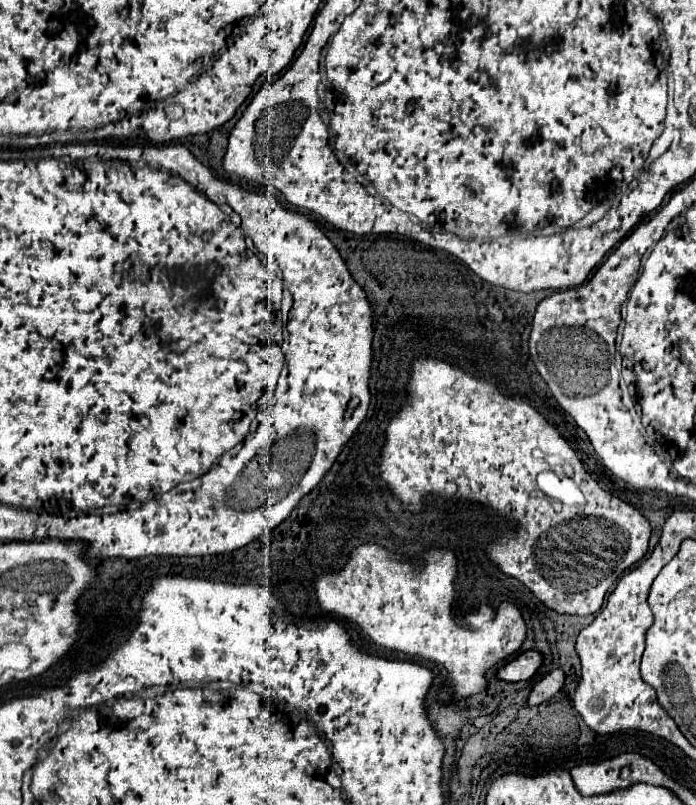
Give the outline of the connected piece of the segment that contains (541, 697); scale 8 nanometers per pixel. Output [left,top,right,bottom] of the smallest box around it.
[528,668,566,706]

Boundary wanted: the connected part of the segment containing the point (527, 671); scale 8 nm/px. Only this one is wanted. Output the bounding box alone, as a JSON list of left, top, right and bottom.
[498,650,544,682]

